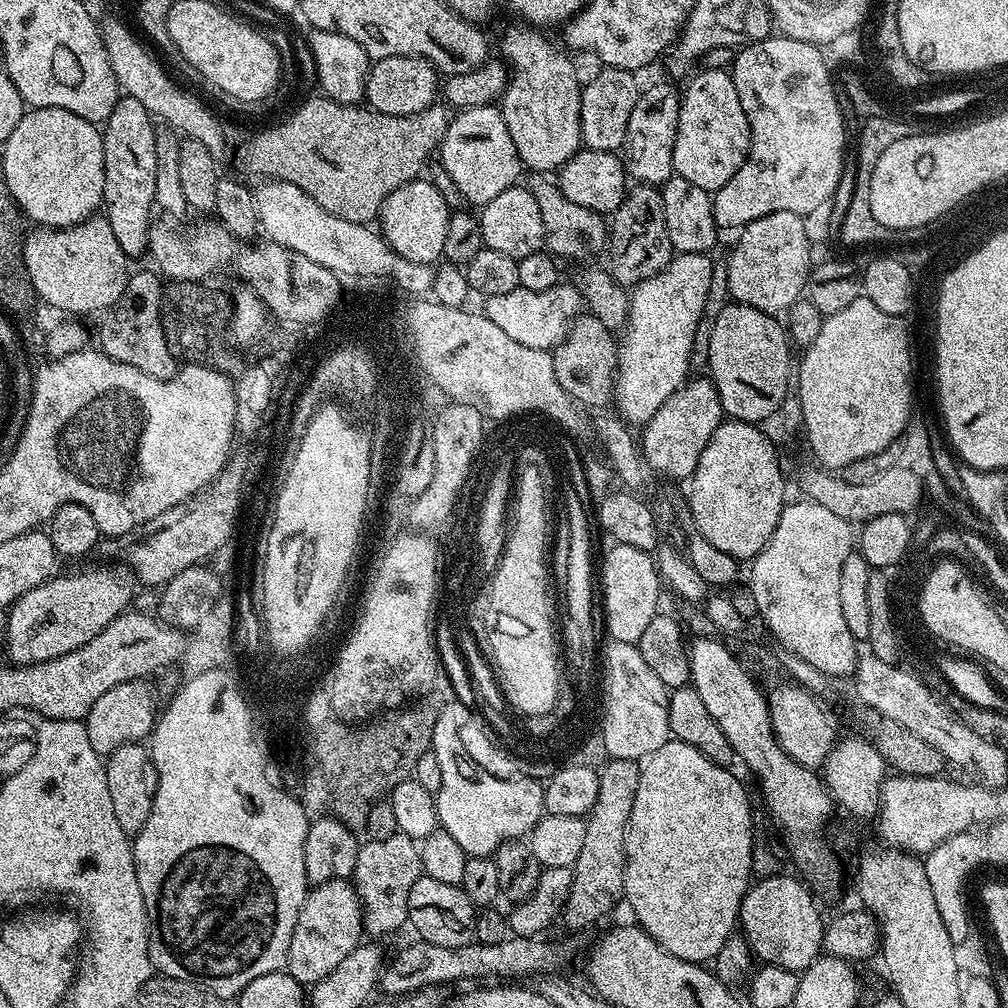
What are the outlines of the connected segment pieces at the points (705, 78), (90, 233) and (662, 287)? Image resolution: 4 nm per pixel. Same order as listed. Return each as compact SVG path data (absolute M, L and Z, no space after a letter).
M707 67L701 71L689 82L688 89L683 89L680 98L674 173L713 194L726 185L746 162L751 146L751 128L731 71Z
M89 218L82 221L81 224L75 224L72 228L45 228L40 226L32 231L36 232L30 233L29 236L27 233L27 235L23 237L22 251L24 253L26 274L32 283L32 291L37 297L39 297L39 299L41 296L41 298L44 299L50 307L57 308L60 312L68 312L64 314L71 314L76 318L84 318L80 316L86 315L87 312L96 312L95 314L103 313L105 310L111 308L114 302L118 302L118 298L122 294L122 290L126 286L126 282L130 275L130 267L128 268L128 264L130 264L130 257L128 257L122 250L122 246L118 246L118 238L114 238L114 230L110 230L107 226L102 226L101 221L99 224L99 222L96 221L96 218Z
M682 252L673 255L672 261L662 271L646 278L631 289L628 302L628 320L618 340L616 349L616 383L612 385L614 408L619 419L629 425L643 426L658 411L658 406L674 394L689 379L688 367L692 364L692 347L696 344L696 335L701 331L698 320L703 316L706 292L710 289L712 272L711 255L703 252Z

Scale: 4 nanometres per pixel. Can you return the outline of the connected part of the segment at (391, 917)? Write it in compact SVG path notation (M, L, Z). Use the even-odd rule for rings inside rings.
M404 833L368 840L359 847L352 885L362 905L363 931L369 937L380 938L376 936L390 934L407 923L410 887L420 875L423 875L420 847L417 841Z

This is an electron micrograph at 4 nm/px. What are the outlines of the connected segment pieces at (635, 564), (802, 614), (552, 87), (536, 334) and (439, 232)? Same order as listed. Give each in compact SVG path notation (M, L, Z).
M613 543L612 549L604 556L604 569L599 569L598 584L604 587L604 624L608 627L608 636L618 642L639 645L646 626L658 615L656 608L660 604L660 588L662 581L657 572L655 559L642 550L634 550L634 546Z
M801 498L797 504L785 503L778 526L770 542L751 561L750 587L757 603L759 619L772 631L779 647L793 652L830 678L853 675L859 655L858 642L842 619L842 601L838 598L838 574L842 562L854 551L854 528L831 510L826 510L812 499Z
M532 26L519 27L506 29L504 37L500 40L500 48L504 51L503 59L514 65L510 72L508 86L502 97L504 121L510 130L510 138L514 138L514 150L518 150L521 165L525 169L533 168L531 171L536 174L552 174L582 147L580 137L582 80L576 77L576 68L568 61L569 53L567 51L561 50L559 47L556 49L544 37L543 31Z
M567 282L556 284L546 290L526 290L517 287L508 294L494 294L483 297L482 311L494 326L502 326L502 331L514 342L522 342L522 346L555 349L566 338L568 327L582 312L582 295L580 289Z
M417 178L408 184L398 186L398 190L394 190L394 194L386 198L378 217L379 231L389 247L402 258L409 259L413 266L432 263L435 265L443 257L450 217L446 198L437 190L431 179L424 179Z

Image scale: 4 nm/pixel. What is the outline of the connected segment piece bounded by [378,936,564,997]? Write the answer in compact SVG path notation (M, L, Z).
M513 936L506 942L497 944L470 943L461 948L450 946L434 946L424 940L417 939L416 944L408 944L396 957L389 959L384 965L384 971L380 974L379 991L389 997L406 996L410 992L416 992L431 984L449 986L454 980L476 980L472 982L486 982L490 976L532 976L539 977L541 974L552 974L557 971L556 963L564 956L564 948L560 944L547 944L544 938L529 938L526 936Z

